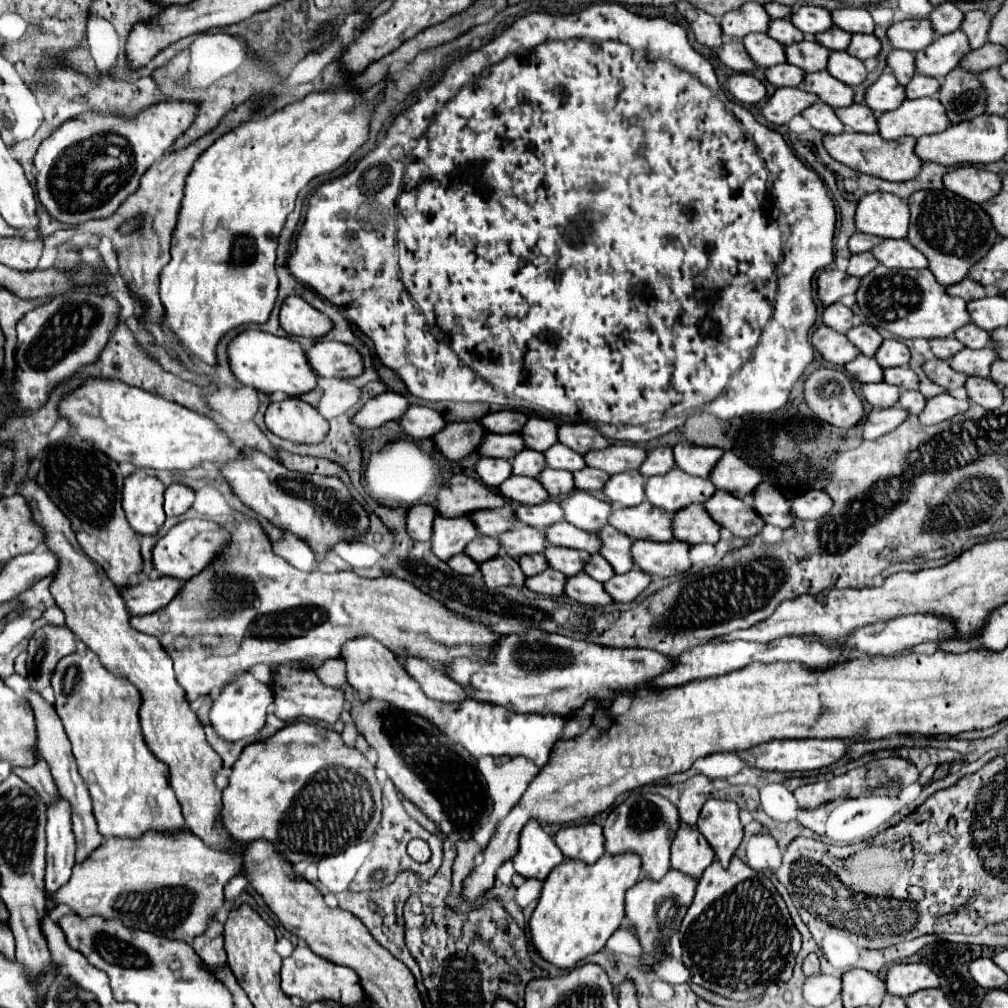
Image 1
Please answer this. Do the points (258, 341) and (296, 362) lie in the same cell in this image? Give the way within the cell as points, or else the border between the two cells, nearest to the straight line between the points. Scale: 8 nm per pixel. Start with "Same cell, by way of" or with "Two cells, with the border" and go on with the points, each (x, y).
Same cell, by way of (280, 350)

